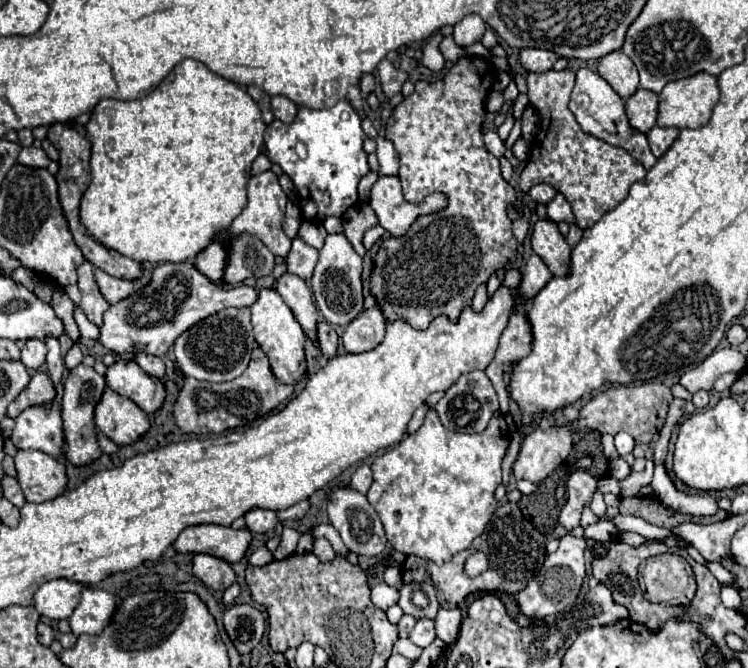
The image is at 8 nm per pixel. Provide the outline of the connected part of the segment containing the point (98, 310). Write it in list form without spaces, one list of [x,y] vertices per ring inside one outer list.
[[[84,260],[84,264],[78,266],[78,288],[82,292],[82,302],[80,308],[84,310],[84,314],[88,316],[88,320],[96,326],[102,324],[102,314],[108,310],[108,302],[104,300],[104,296],[98,290],[98,284],[94,280],[94,272],[92,272],[92,264],[88,260]]]

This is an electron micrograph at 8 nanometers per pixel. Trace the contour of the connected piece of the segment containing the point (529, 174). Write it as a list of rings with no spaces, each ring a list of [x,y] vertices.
[[[548,70],[542,74],[528,74],[528,100],[538,110],[540,132],[538,132],[538,158],[530,158],[520,176],[520,188],[524,192],[530,186],[546,182],[566,196],[574,210],[576,224],[592,228],[606,212],[616,208],[626,196],[634,182],[646,176],[646,168],[636,162],[624,148],[616,148],[586,134],[576,122],[568,108],[572,88],[576,84],[576,72],[572,70]]]

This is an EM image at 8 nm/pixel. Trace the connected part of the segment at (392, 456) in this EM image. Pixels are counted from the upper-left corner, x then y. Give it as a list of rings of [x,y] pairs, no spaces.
[[[428,410],[424,424],[410,436],[404,436],[394,448],[386,450],[372,462],[374,482],[368,490],[368,502],[378,512],[386,538],[394,550],[402,550],[404,554],[414,554],[432,562],[448,562],[454,554],[466,550],[476,536],[482,534],[486,522],[496,510],[494,490],[502,484],[502,458],[510,444],[510,432],[506,420],[500,412],[494,414],[488,428],[478,434],[460,434],[446,430],[436,414],[436,410]]]

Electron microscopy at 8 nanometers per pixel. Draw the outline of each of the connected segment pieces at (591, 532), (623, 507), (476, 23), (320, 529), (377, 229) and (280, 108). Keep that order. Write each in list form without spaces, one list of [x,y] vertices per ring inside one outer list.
[[[604,520],[584,528],[584,538],[592,538],[592,540],[598,540],[598,542],[610,542],[610,540],[616,538],[616,534],[618,534],[618,530],[614,528],[614,524],[604,522]]]
[[[634,496],[634,498],[622,498],[620,500],[620,512],[622,514],[632,514],[632,516],[640,516],[650,524],[656,526],[664,526],[664,528],[676,528],[682,522],[698,522],[698,524],[710,524],[710,522],[718,522],[724,520],[728,516],[728,512],[718,510],[712,516],[688,516],[688,514],[680,514],[674,512],[666,506],[662,506],[654,496]]]
[[[468,14],[464,16],[456,26],[454,26],[454,42],[462,48],[470,46],[470,44],[476,44],[482,40],[486,32],[486,24],[484,20],[478,16],[478,14]]]
[[[318,524],[318,526],[314,526],[314,528],[310,530],[310,534],[312,534],[312,538],[326,538],[326,540],[330,540],[332,548],[334,548],[340,556],[346,556],[348,548],[344,546],[340,534],[338,534],[330,524]]]
[[[374,226],[374,228],[370,228],[370,230],[364,234],[364,246],[366,246],[366,250],[370,250],[372,244],[384,236],[384,232],[386,232],[386,230],[384,230],[382,226]]]
[[[272,96],[272,112],[282,122],[292,122],[296,114],[296,104],[286,96]]]

